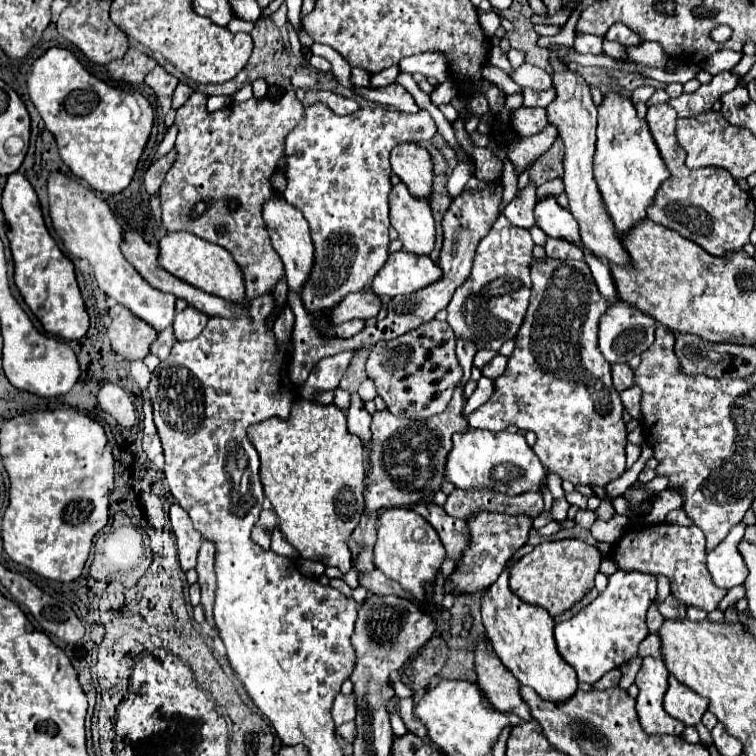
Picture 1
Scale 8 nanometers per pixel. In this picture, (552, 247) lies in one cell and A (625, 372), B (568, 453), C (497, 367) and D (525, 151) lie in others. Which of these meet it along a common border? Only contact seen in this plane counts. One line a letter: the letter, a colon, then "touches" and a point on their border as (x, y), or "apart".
A: apart
B: touches (564, 258)
C: apart
D: apart

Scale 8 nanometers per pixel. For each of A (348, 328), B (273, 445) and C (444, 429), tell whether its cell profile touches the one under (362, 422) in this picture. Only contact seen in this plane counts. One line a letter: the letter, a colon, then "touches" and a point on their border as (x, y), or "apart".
A: apart
B: touches (354, 433)
C: touches (369, 433)

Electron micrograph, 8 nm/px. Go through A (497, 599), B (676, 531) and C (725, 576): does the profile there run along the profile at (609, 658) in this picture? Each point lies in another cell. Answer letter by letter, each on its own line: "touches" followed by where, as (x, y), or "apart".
A: touches (562, 656)
B: touches (636, 571)
C: apart

